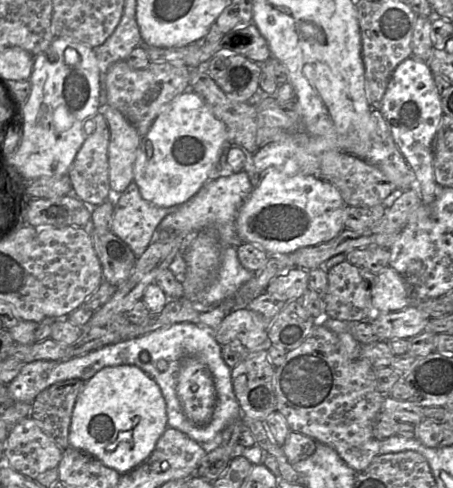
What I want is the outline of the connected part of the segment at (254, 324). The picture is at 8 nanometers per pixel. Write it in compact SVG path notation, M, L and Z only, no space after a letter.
M246 308L234 309L225 316L213 331L213 336L221 346L238 340L247 351L267 351L271 346L266 329Z

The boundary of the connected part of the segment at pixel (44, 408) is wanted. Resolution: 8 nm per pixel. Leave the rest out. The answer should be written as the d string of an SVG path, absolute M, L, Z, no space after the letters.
M69 379L55 383L39 393L32 403L30 417L61 449L69 447L73 409L86 382Z

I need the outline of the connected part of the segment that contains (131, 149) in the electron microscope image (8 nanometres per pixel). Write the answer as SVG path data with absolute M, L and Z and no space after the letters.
M108 103L99 106L98 112L104 115L109 126L108 164L110 189L117 193L122 193L133 181L133 166L141 137L125 116Z

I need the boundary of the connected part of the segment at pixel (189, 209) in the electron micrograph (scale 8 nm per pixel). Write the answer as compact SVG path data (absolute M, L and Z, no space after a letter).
M245 171L220 176L215 180L207 180L202 188L187 202L175 205L179 206L177 211L168 214L156 227L155 233L158 233L160 229L171 230L174 237L181 237L182 239L180 248L169 266L169 269L182 283L187 269L185 255L196 235L198 233L215 235L217 239L218 263L203 279L196 300L190 301L200 302L202 305L215 304L231 296L241 285L252 278L255 271L245 269L237 258L237 248L243 241L238 236L235 225L239 209L252 189L249 175Z

